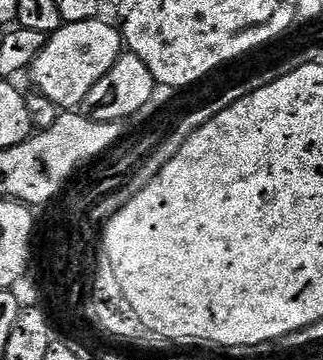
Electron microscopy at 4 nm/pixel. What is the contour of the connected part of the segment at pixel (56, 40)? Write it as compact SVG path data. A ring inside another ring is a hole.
M103 20L63 24L56 33L46 38L43 49L29 66L31 77L35 80L34 88L45 95L45 99L59 106L60 110L78 110L85 95L89 95L89 91L93 91L93 87L105 79L105 75L125 52L122 32Z

